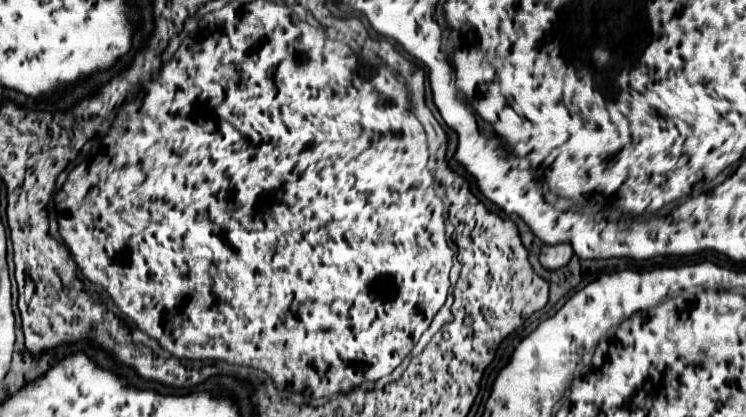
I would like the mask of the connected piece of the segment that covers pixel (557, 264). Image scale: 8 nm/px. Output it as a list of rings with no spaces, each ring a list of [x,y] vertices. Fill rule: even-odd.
[[[556,244],[556,246],[542,246],[540,252],[540,264],[546,270],[558,270],[562,266],[568,264],[568,260],[572,258],[572,248],[568,244]]]

